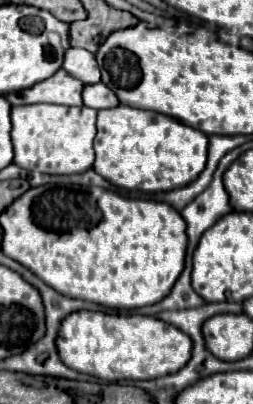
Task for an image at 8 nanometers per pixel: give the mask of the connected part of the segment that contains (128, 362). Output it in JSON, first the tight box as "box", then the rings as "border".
{"box":[56,310,192,382],"border":[[[92,310],[72,312],[62,320],[56,336],[60,360],[82,374],[96,376],[106,382],[118,380],[152,380],[174,374],[190,360],[192,340],[178,328],[152,316],[118,316]]]}

